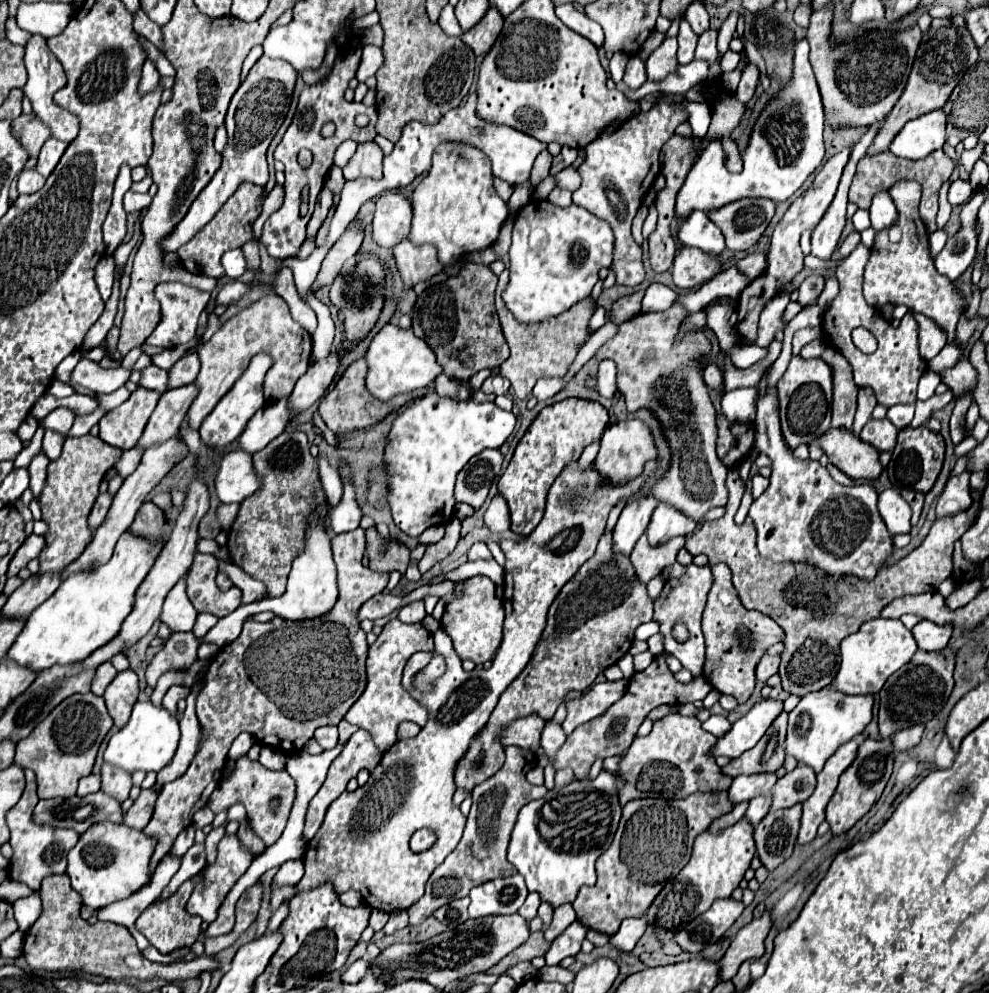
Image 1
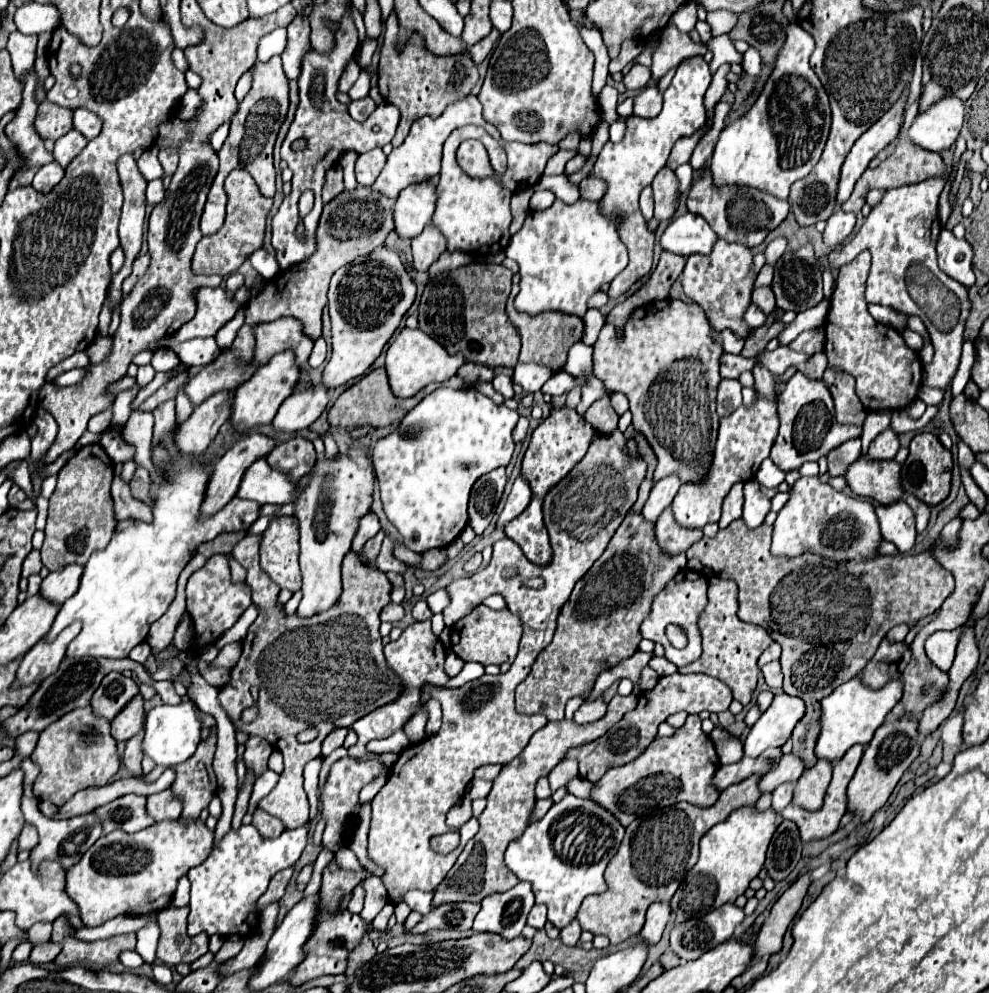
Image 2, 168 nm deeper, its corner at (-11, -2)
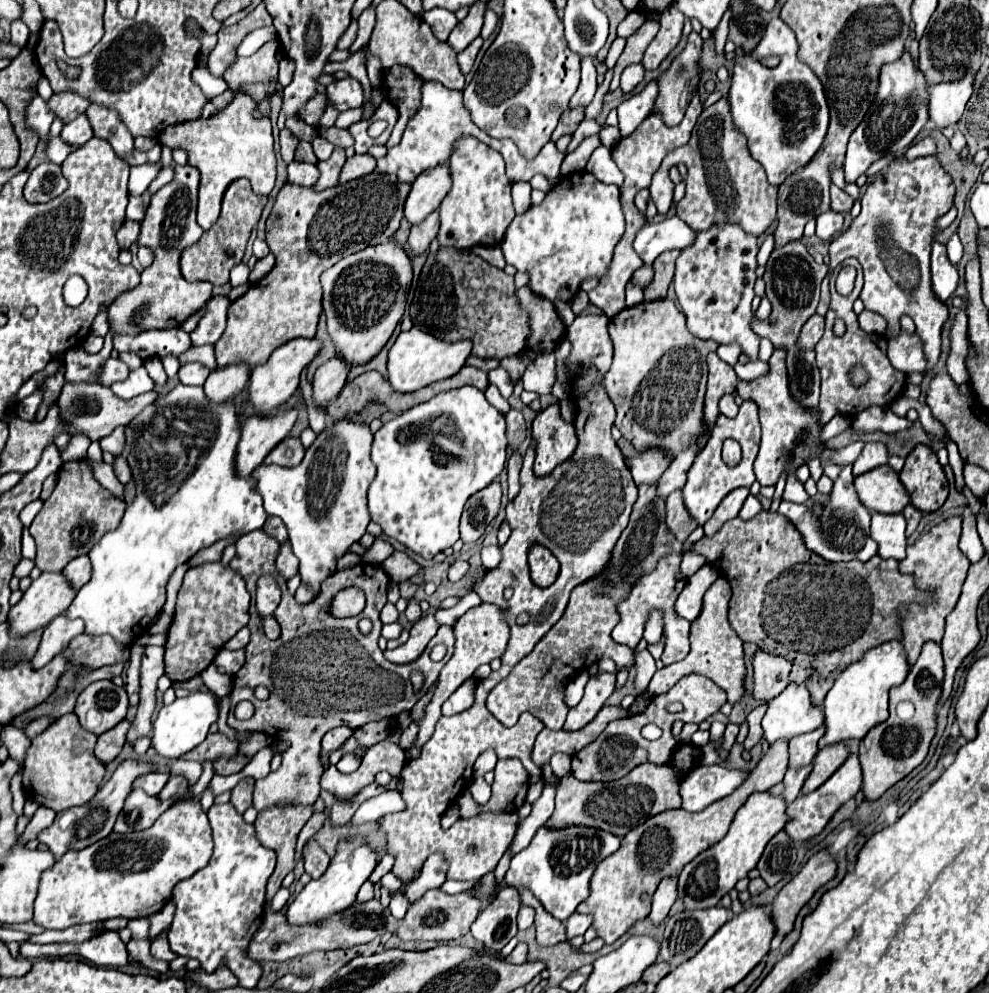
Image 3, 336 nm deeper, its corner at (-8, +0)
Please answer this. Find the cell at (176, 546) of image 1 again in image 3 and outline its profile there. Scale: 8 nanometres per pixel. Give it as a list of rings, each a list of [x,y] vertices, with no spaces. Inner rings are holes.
[[[297,411],[277,413],[273,417],[249,417],[241,427],[241,439],[237,445],[237,475],[249,477],[251,471],[263,463],[269,451],[289,435],[295,419]]]

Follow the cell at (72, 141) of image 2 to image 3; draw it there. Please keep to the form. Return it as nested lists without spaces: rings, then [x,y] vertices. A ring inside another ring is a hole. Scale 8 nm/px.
[[[79,115],[75,121],[67,123],[63,127],[63,131],[61,131],[61,139],[67,145],[73,145],[73,147],[81,147],[91,137],[93,137],[93,131],[91,131],[91,125],[89,125],[89,121],[87,121],[85,115]]]

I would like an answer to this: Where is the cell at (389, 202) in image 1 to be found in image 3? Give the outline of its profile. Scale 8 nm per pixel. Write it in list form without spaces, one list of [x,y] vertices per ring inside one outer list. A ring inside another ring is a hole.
[[[447,165],[423,171],[423,175],[419,175],[411,185],[409,197],[405,201],[405,219],[411,225],[421,223],[429,213],[433,213],[441,205],[449,189],[451,189],[451,177]]]

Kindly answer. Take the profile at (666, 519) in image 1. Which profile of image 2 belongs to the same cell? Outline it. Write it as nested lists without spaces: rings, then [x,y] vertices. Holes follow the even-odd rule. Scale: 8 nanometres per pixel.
[[[756,393],[756,401],[752,405],[742,405],[734,413],[722,417],[708,475],[698,483],[684,483],[672,501],[676,521],[680,525],[698,529],[702,529],[706,523],[716,523],[720,519],[722,501],[728,495],[730,487],[738,481],[746,483],[754,479],[760,463],[768,457],[770,445],[774,443],[776,435],[778,435],[776,401],[766,399],[760,393]]]

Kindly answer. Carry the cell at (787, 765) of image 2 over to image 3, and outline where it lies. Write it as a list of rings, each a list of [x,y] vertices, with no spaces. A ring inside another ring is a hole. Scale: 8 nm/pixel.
[[[817,727],[811,733],[797,735],[789,741],[789,767],[805,767],[811,765],[813,757],[817,755],[817,741],[823,737],[825,727]]]

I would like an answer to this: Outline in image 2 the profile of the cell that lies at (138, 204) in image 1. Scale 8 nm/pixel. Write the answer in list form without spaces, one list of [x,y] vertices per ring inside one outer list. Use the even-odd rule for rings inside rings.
[[[156,179],[156,181],[150,181],[148,183],[148,189],[146,189],[146,201],[156,205],[160,203],[164,197],[164,185],[162,185],[162,179]]]

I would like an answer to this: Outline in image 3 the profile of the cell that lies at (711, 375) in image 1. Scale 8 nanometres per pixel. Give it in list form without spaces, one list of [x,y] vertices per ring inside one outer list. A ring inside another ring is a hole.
[[[723,395],[723,399],[719,401],[719,411],[723,413],[723,415],[727,415],[727,417],[735,417],[737,415],[737,405],[735,405],[735,395]]]

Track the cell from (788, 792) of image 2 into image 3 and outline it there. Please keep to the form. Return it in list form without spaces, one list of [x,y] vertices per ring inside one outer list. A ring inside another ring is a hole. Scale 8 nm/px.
[[[811,765],[801,767],[801,769],[789,769],[789,771],[785,773],[785,779],[783,779],[783,785],[785,785],[783,799],[785,799],[785,803],[793,803],[793,801],[795,801],[795,797],[799,795],[801,785],[803,785],[803,781],[807,779],[809,771],[811,771]]]

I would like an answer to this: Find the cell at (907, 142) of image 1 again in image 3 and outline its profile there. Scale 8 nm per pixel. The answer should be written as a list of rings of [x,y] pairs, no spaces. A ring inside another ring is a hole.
[[[967,75],[961,81],[953,83],[939,83],[929,89],[929,121],[933,123],[935,131],[941,131],[945,127],[955,125],[963,111],[965,105],[971,97],[971,77]]]

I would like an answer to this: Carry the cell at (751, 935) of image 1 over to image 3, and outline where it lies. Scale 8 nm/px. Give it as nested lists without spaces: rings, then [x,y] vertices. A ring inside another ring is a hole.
[[[827,849],[813,855],[807,865],[779,891],[771,905],[771,919],[775,933],[785,937],[793,929],[793,921],[801,907],[813,897],[813,893],[835,877],[835,861],[829,857]]]

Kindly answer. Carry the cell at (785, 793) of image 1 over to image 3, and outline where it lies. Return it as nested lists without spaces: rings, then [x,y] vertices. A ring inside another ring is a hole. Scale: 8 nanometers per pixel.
[[[837,743],[833,747],[825,747],[817,753],[813,769],[809,773],[809,777],[803,783],[803,791],[801,793],[811,793],[817,787],[821,787],[839,767],[841,763],[847,759],[849,755],[849,743]]]

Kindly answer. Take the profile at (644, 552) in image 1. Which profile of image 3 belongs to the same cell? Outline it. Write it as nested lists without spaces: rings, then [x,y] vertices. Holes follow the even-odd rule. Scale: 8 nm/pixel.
[[[673,491],[667,497],[665,509],[667,509],[667,529],[677,537],[677,541],[683,543],[691,535],[691,531],[697,527],[697,523],[691,519],[687,509],[683,507],[681,491]]]

